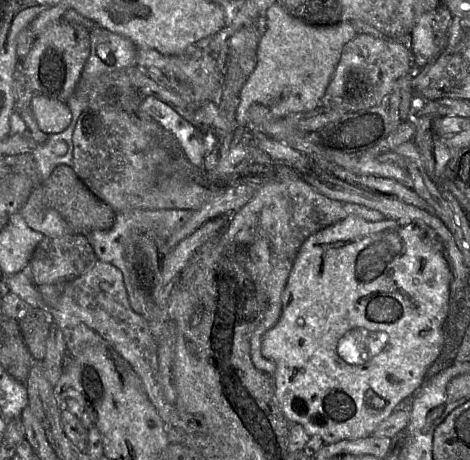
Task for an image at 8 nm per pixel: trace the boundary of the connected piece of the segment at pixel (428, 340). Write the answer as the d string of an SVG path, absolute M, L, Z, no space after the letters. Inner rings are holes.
M357 215L327 226L310 235L301 245L281 295L282 311L277 323L262 337L261 353L275 364L274 395L287 420L303 425L309 436L319 435L325 443L344 439L359 439L373 434L376 427L388 418L396 407L424 383L428 369L438 359L442 347L442 327L448 313L452 272L443 257L438 241L416 226L400 225L394 220L367 221Z

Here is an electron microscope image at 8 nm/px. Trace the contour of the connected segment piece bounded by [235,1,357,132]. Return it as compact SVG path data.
M277 1L273 3L265 14L265 31L258 43L256 66L240 91L235 114L235 121L242 128L240 131L253 129L249 127L249 108L253 104L264 106L277 117L302 114L319 107L344 46L356 36L357 32L350 21L325 26L312 25L289 15Z

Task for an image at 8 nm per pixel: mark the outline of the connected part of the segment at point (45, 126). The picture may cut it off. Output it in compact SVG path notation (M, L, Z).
M35 94L31 111L39 129L46 134L62 132L71 120L70 110L65 102Z

